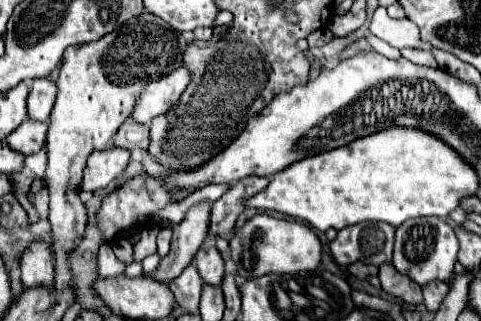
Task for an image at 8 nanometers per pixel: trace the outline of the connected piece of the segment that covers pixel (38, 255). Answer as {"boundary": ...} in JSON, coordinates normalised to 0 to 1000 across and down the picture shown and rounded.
{"boundary":[[[96,754],[62,760],[42,810],[46,885],[54,897],[91,891],[104,903],[112,885],[112,791]]]}

